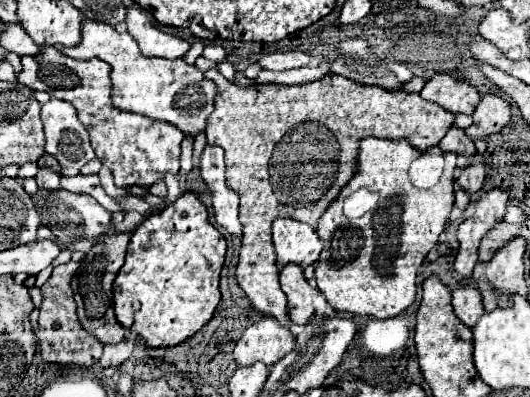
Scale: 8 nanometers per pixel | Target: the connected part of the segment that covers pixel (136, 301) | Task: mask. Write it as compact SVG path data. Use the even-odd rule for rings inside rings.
M191 192L183 200L169 204L165 210L151 214L131 234L127 260L113 282L113 308L119 324L137 332L147 348L177 346L195 336L211 318L221 300L219 274L223 268L227 244L223 236L209 224L207 208Z

